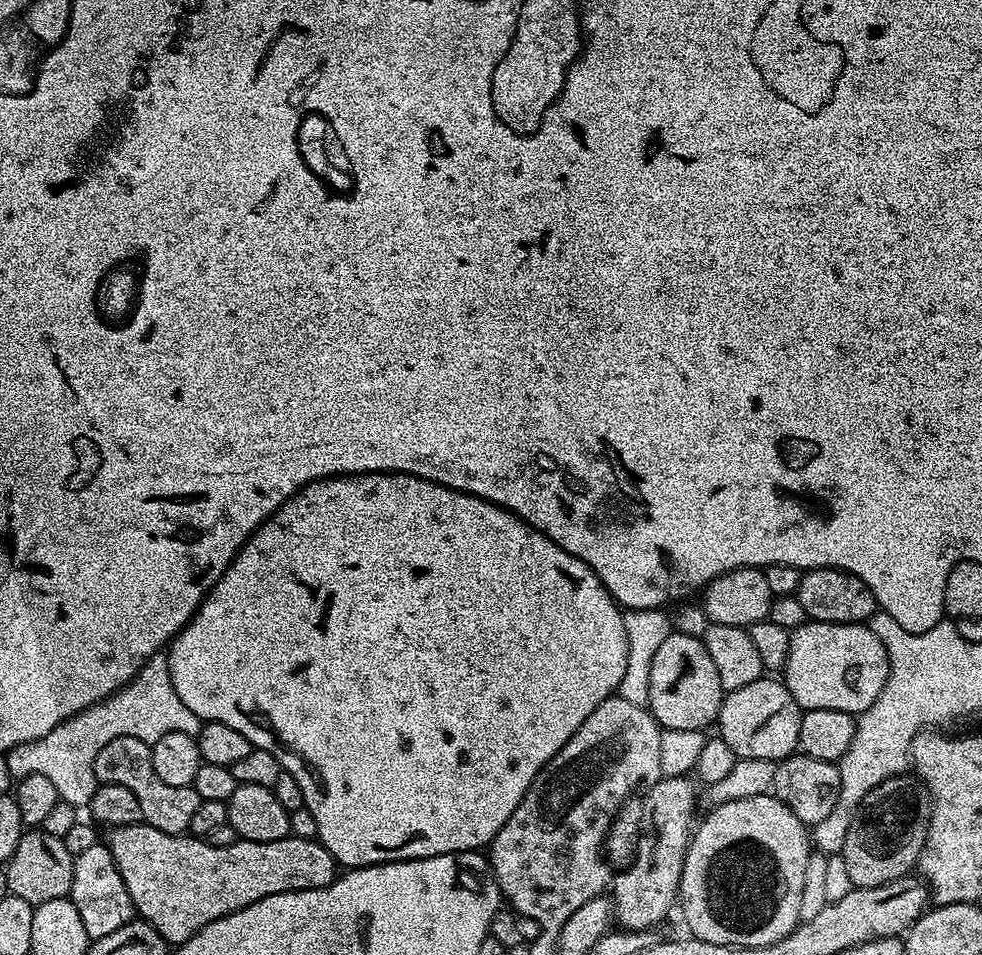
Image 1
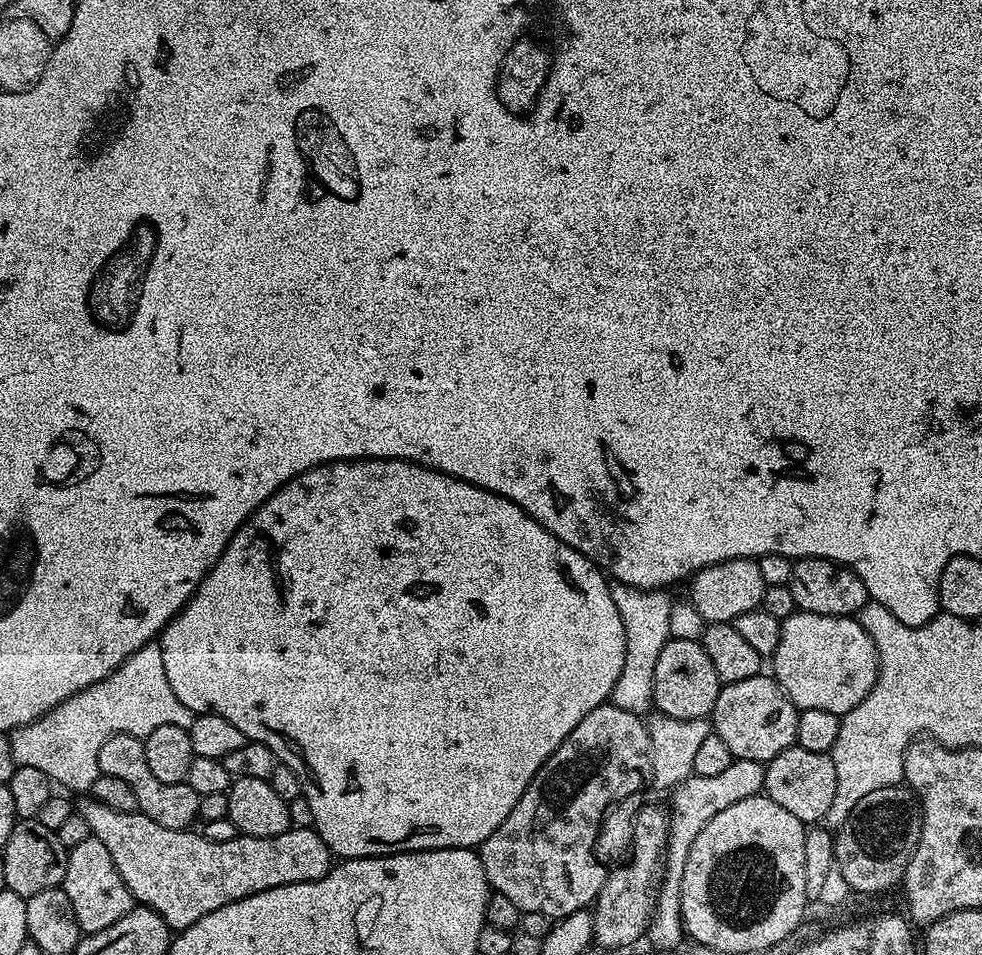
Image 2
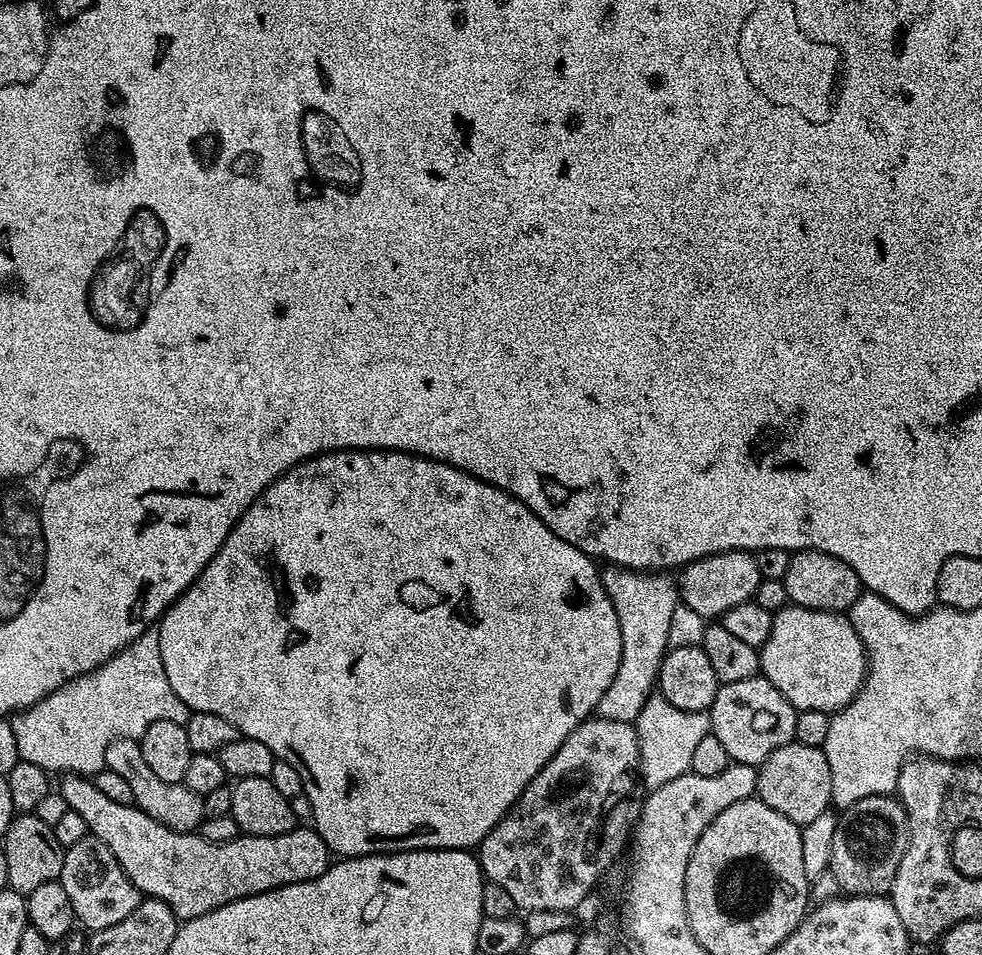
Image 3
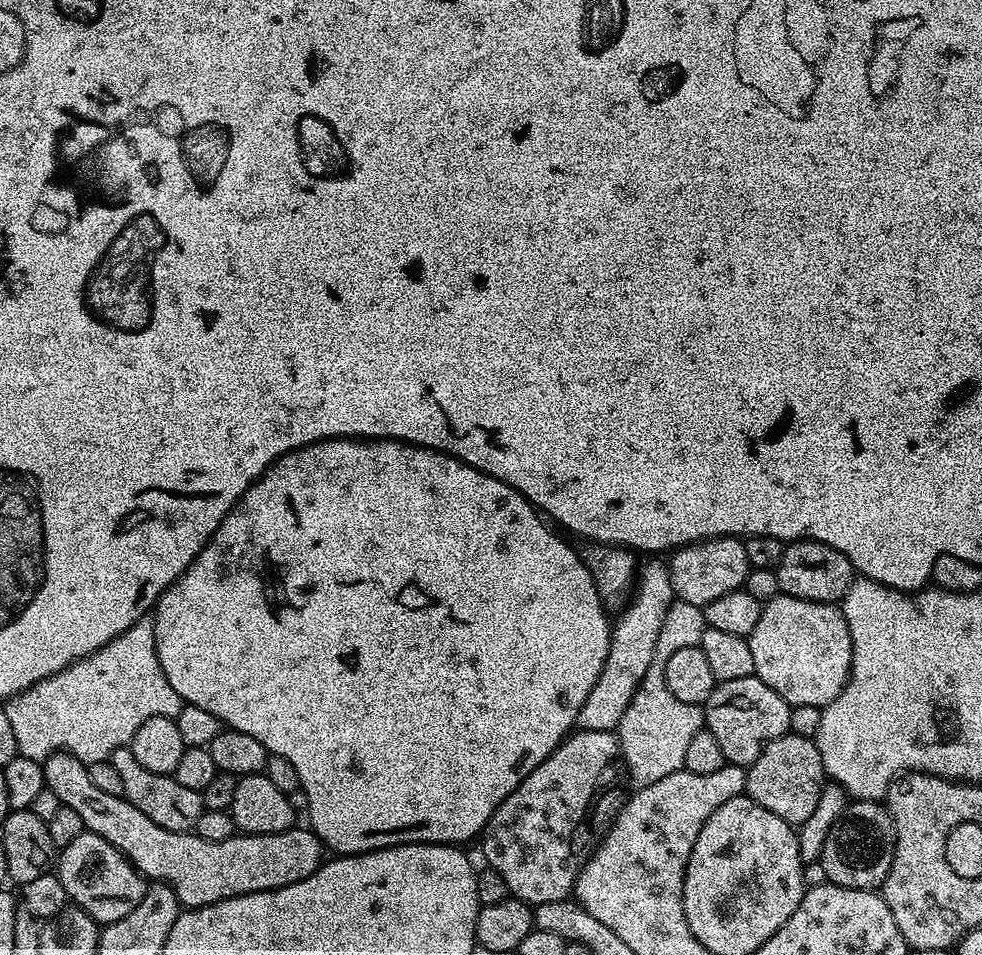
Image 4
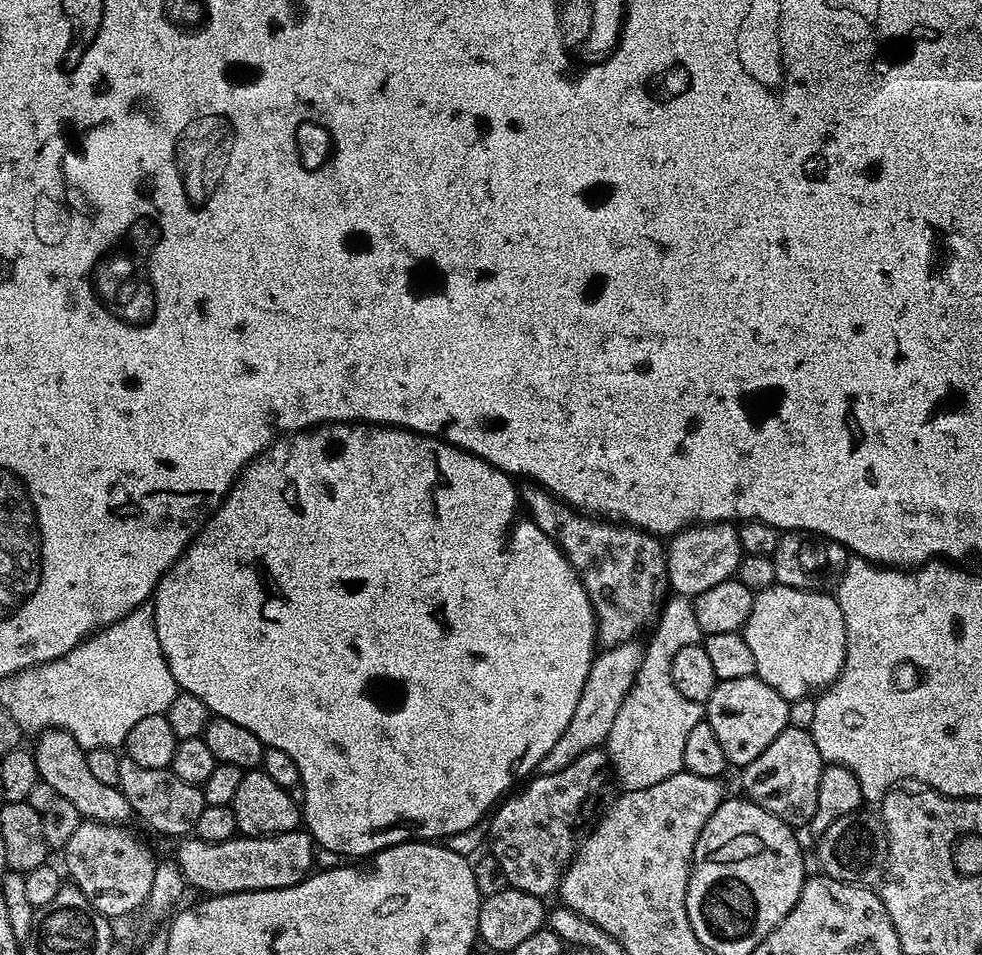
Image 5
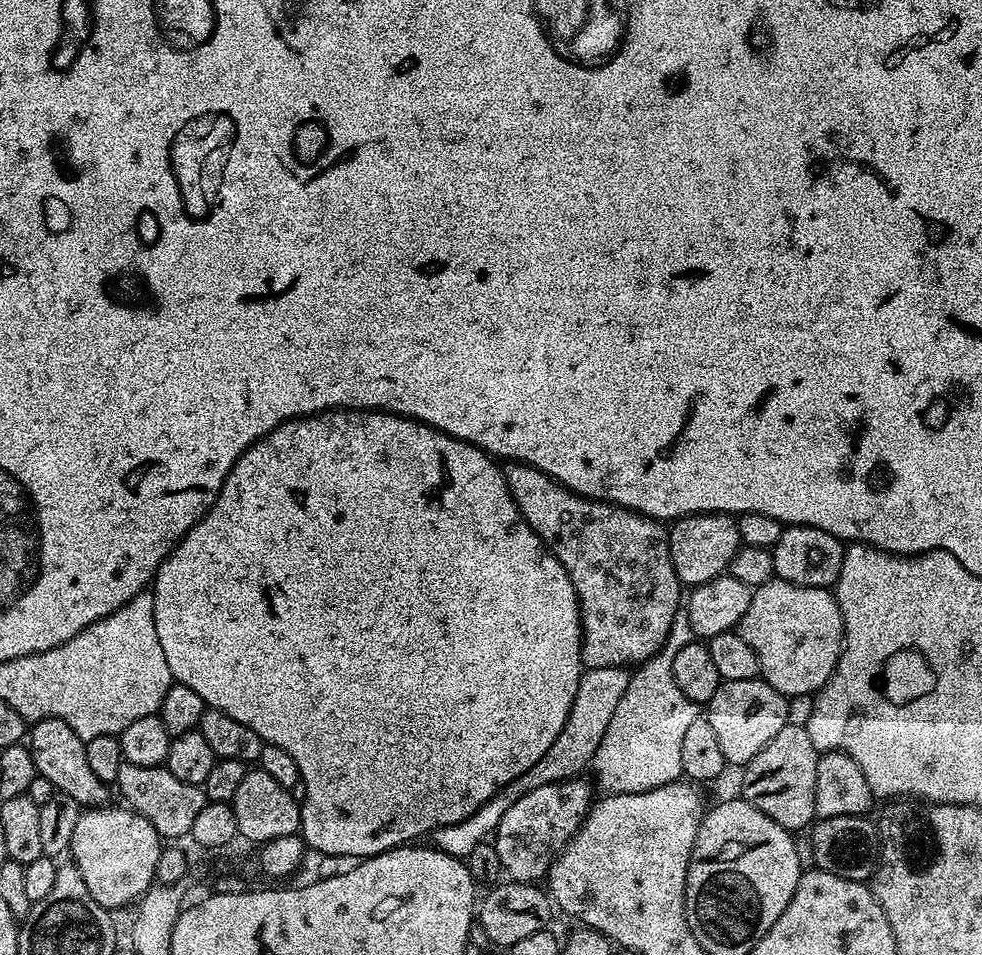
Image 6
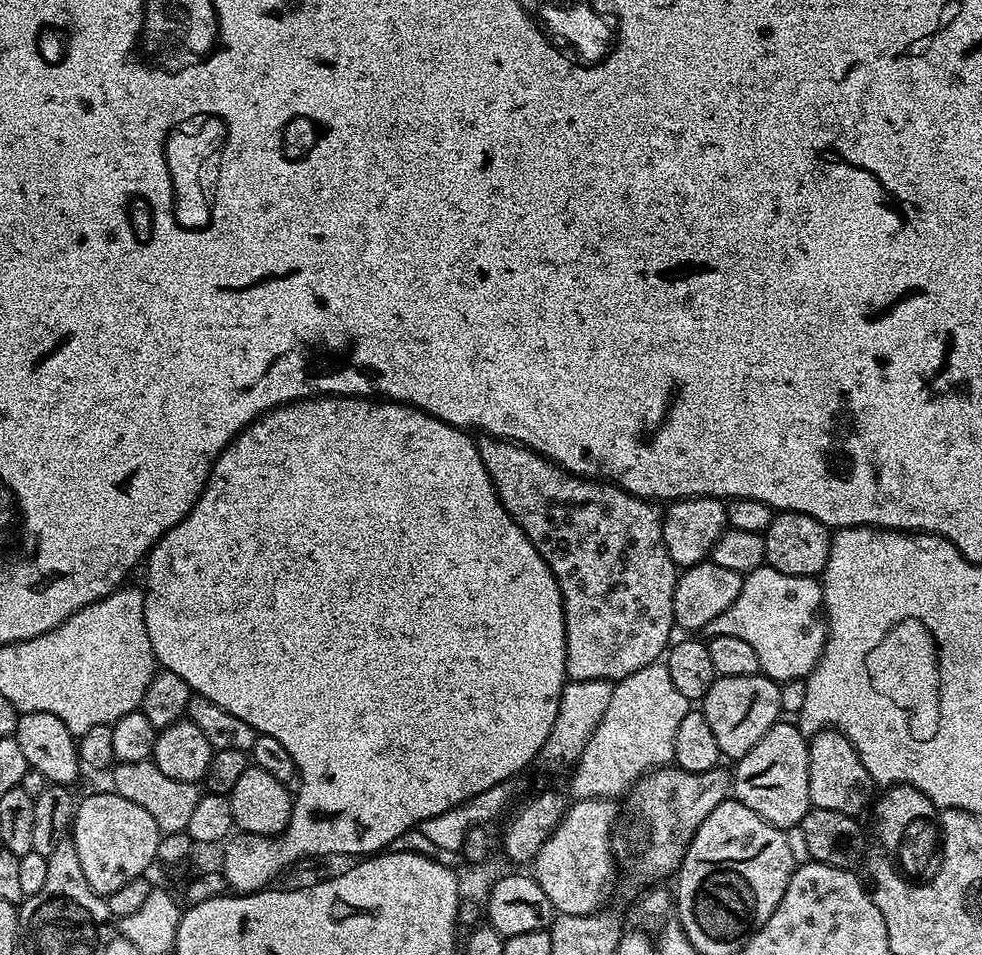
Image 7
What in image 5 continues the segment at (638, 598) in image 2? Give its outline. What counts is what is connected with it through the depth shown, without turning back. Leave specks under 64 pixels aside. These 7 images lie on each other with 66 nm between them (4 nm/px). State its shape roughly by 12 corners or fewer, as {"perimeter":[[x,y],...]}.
{"perimeter":[[644,644],[605,647],[590,666],[570,726],[542,758],[554,774],[600,748]]}

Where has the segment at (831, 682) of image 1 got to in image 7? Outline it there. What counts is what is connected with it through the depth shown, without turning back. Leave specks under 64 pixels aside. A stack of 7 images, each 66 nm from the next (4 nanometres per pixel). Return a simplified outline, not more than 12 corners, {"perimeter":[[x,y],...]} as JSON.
{"perimeter":[[744,576],[709,637],[742,638],[770,680],[804,680],[828,641],[821,581]]}

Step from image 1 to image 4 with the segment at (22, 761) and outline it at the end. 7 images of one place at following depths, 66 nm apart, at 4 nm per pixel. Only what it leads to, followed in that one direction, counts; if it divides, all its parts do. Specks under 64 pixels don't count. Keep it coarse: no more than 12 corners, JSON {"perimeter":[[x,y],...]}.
{"perimeter":[[152,618],[6,702],[19,755],[86,765],[174,718]]}

